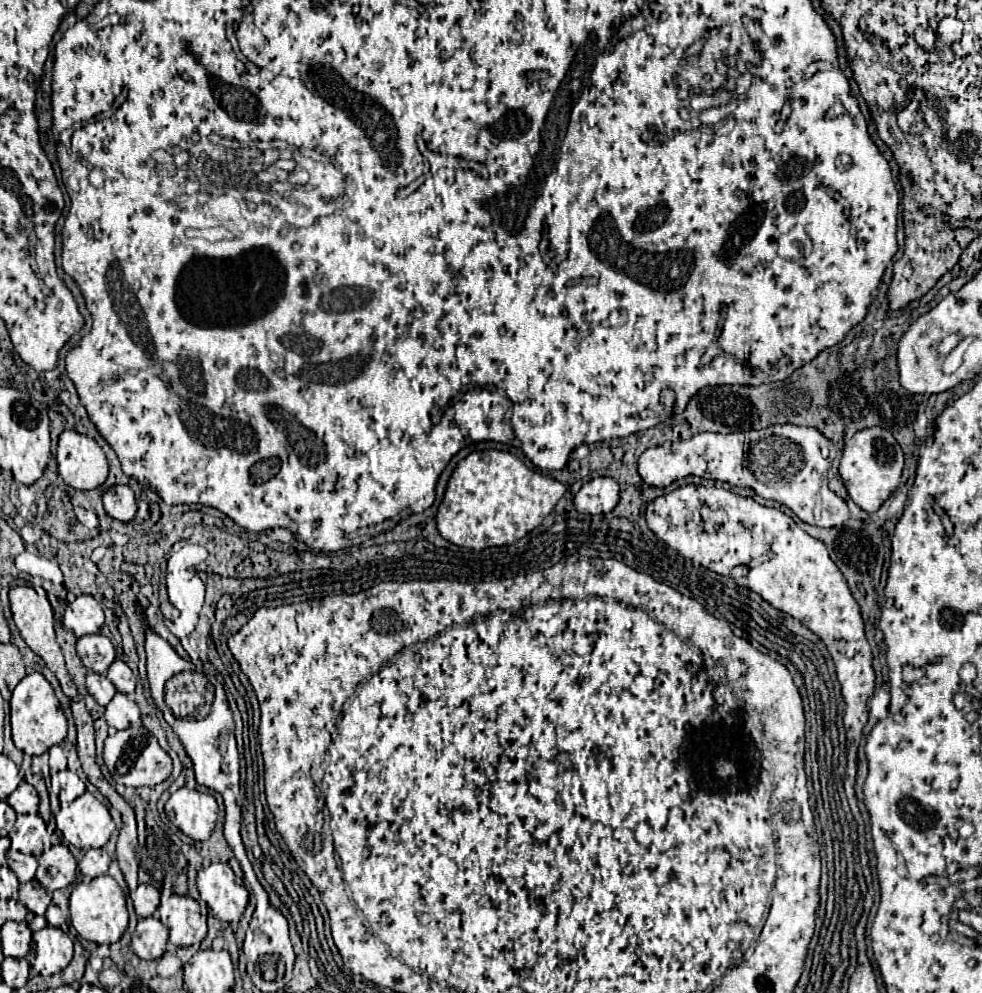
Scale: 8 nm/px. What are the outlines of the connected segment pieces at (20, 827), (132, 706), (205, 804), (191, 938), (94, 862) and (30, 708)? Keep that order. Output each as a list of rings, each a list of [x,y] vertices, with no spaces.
[[[39,814],[17,815],[14,827],[9,833],[10,850],[39,857],[51,846],[51,836],[46,822]]]
[[[118,692],[118,694],[110,700],[110,704],[106,706],[104,716],[106,716],[108,726],[112,726],[112,728],[116,728],[116,730],[126,730],[126,728],[130,728],[132,724],[140,722],[140,708],[136,706],[136,702],[134,702],[130,696]]]
[[[180,788],[168,798],[166,816],[178,830],[200,842],[210,838],[216,826],[218,804],[214,796],[206,792]]]
[[[172,894],[160,904],[158,916],[160,922],[168,928],[170,942],[174,946],[198,948],[207,935],[207,918],[202,917],[200,906],[192,896]]]
[[[96,848],[96,850],[88,850],[84,854],[84,858],[78,862],[78,868],[84,876],[84,880],[92,880],[96,876],[102,876],[108,872],[108,866],[110,866],[110,856],[104,848]]]
[[[32,672],[24,676],[20,684],[14,688],[10,700],[10,724],[12,724],[12,740],[16,748],[26,752],[28,756],[40,756],[66,738],[66,728],[68,728],[66,716],[60,708],[60,702],[50,682],[40,672]]]

